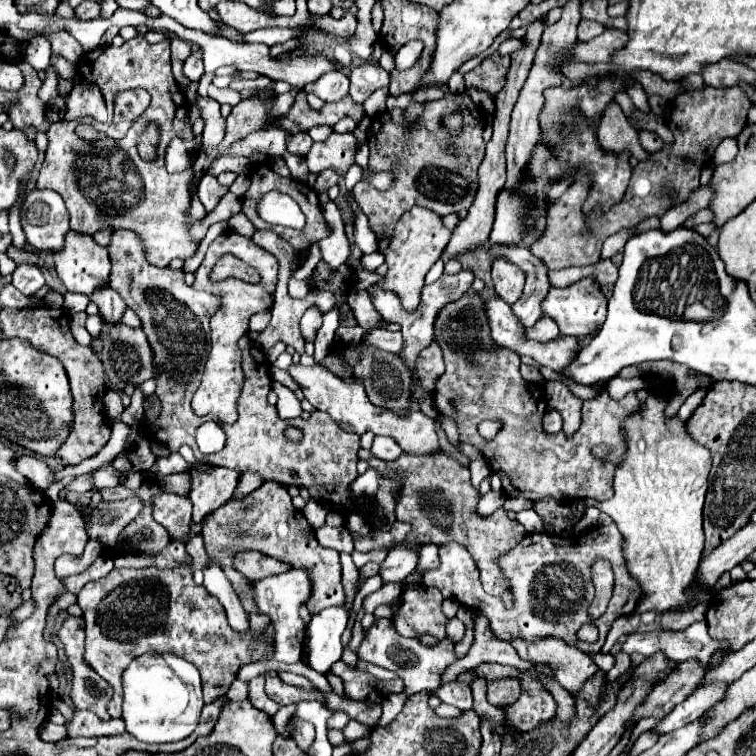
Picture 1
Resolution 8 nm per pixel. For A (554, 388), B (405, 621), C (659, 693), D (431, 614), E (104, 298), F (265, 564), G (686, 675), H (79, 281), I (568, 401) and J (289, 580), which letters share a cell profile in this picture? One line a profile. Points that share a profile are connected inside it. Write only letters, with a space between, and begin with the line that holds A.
A I
B D
C G
E
F
H
J

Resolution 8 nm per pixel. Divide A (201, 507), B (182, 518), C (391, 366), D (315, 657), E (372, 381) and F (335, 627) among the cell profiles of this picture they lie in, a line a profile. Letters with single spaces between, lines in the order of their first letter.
A
B
C E
D F

